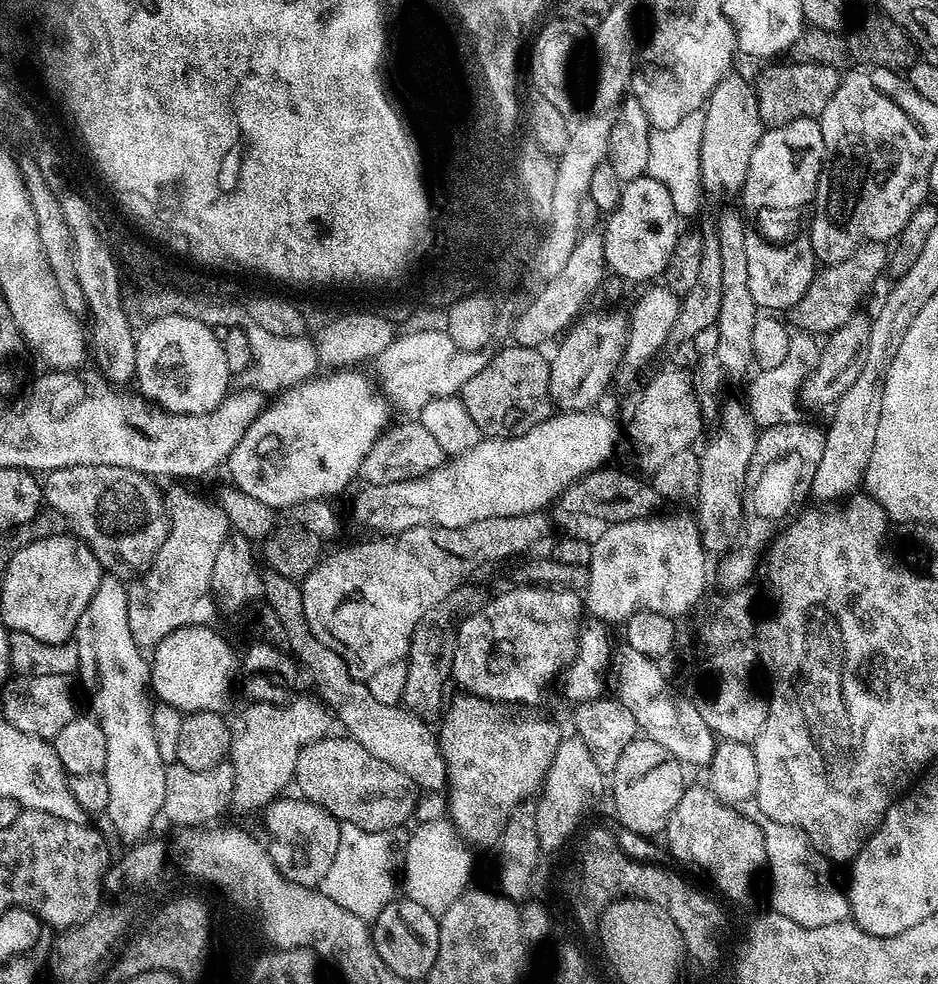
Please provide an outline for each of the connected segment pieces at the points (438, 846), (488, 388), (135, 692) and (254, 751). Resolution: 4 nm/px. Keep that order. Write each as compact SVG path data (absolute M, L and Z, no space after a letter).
M449 819L420 823L409 833L405 859L412 864L413 876L408 882L407 897L422 905L432 916L441 916L461 895L472 872L471 847L459 836Z
M507 346L500 353L493 355L481 373L462 386L458 399L464 404L479 431L485 437L520 436L554 413L554 377L552 369L543 351L535 348Z
M106 574L97 583L92 593L91 602L83 611L82 626L73 633L74 643L79 652L78 676L81 676L85 688L90 694L90 709L93 719L102 726L102 732L106 735L107 758L106 766L102 773L103 779L109 776L156 776L156 766L167 767L159 753L158 744L155 741L153 722L154 700L150 689L152 686L152 668L144 660L140 646L133 642L129 630L129 600L127 585L119 575Z
M291 703L248 705L231 721L232 750L230 763L233 768L233 798L231 807L240 812L256 812L267 809L296 775L298 754L314 738L302 721L296 720Z

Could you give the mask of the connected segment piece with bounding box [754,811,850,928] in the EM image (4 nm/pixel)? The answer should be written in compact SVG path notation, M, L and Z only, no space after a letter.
M759 811L755 813L754 819L766 842L766 872L767 875L772 875L771 911L790 918L790 922L798 922L798 926L807 928L821 928L827 924L841 923L850 912L845 893L828 888L826 878L830 866L817 863L816 856L804 848L804 833L790 826L782 826L782 822L774 822L774 818L766 818L766 814Z

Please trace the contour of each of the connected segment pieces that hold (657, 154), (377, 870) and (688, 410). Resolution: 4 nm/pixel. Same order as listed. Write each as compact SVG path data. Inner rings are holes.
M697 110L687 112L674 126L653 131L649 138L649 164L647 175L653 176L666 190L670 190L670 202L674 202L674 210L681 218L692 216L700 208L700 196L705 195L700 174L700 149L704 146L704 114Z
M341 823L338 854L334 854L334 862L330 866L322 892L336 902L338 906L342 906L350 911L351 914L358 915L367 922L372 922L375 921L376 915L374 915L374 910L377 910L377 908L374 908L368 902L366 896L372 890L376 898L384 898L387 905L391 905L396 896L396 879L398 879L398 873L384 864L384 858L378 852L374 852L370 846L366 846L364 834L360 834L353 824ZM358 872L364 872L364 878L360 882L364 886L358 886L358 880L360 880L356 876ZM334 884L344 884L344 886L331 888L330 886L334 886Z
M668 362L636 394L636 402L628 414L628 430L635 444L638 464L647 472L656 471L676 453L696 446L704 415L696 397L692 373L678 362Z

